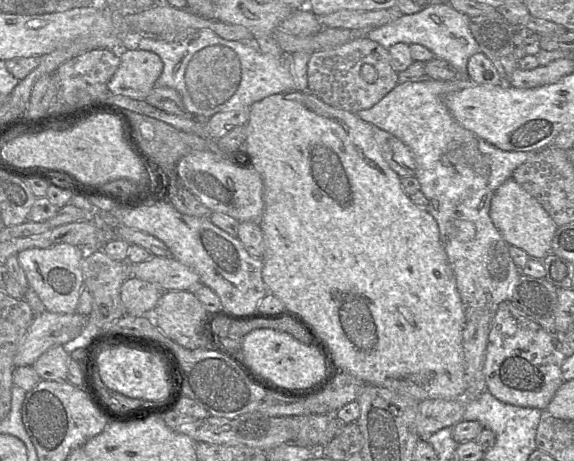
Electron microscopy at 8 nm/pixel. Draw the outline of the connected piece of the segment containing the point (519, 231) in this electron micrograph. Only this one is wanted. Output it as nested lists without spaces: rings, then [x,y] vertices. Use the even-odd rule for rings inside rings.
[[[508,179],[495,191],[490,204],[490,218],[511,246],[523,249],[534,259],[544,259],[551,252],[551,244],[558,226],[547,211],[514,179]]]

